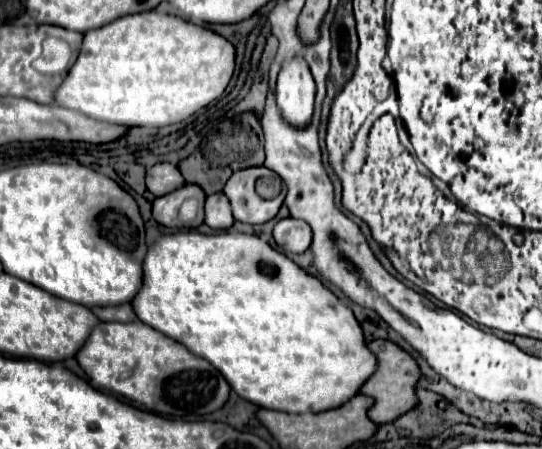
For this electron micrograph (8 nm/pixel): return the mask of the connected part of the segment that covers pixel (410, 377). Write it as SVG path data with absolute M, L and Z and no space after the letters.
M375 340L369 344L369 350L377 356L379 368L365 382L365 386L361 388L361 394L375 398L375 406L369 410L369 418L377 424L387 424L387 422L397 420L399 416L403 416L405 412L409 412L417 406L419 400L417 400L415 388L417 388L417 382L421 378L421 370L419 370L419 364L415 362L415 358L391 340Z

